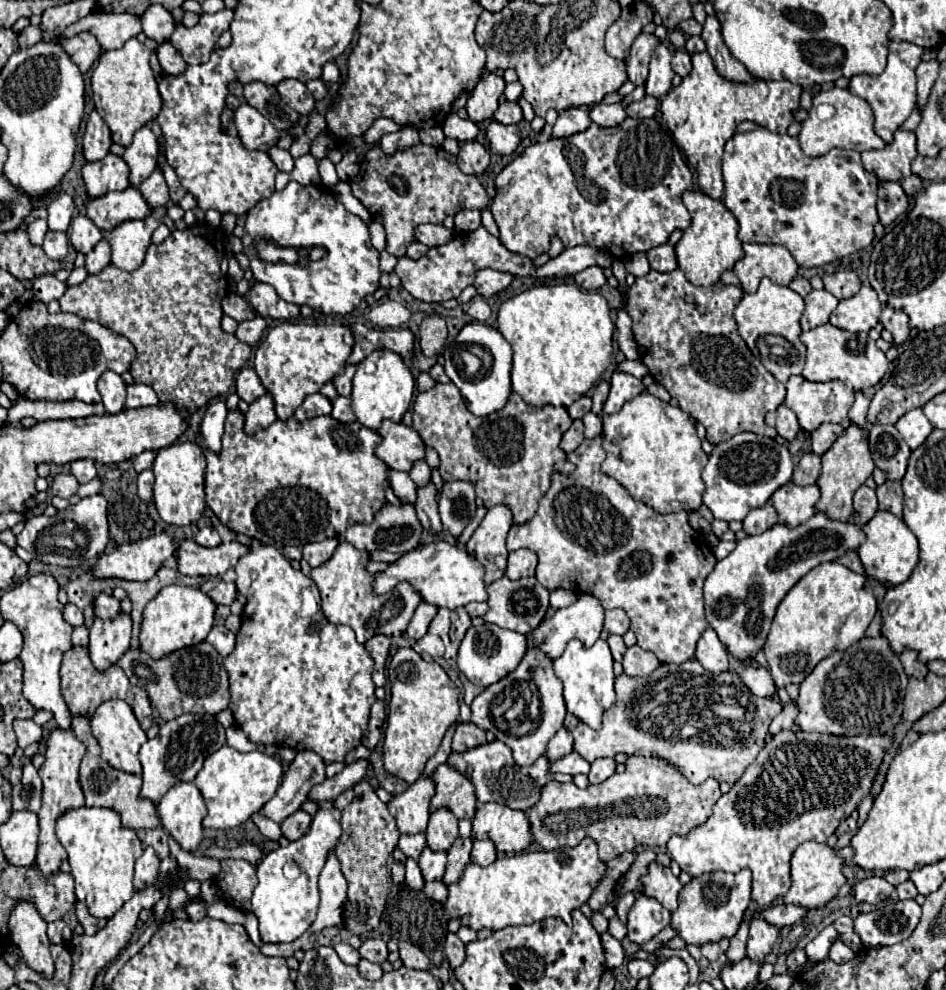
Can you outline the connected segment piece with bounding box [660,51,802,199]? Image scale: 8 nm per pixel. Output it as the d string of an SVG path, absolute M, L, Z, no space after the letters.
M708 51L692 55L692 71L680 83L680 87L670 89L670 93L660 102L660 110L668 129L672 131L676 143L684 151L688 163L694 167L698 187L702 193L722 199L722 151L724 143L734 135L738 123L758 121L758 125L768 127L774 133L786 133L788 125L794 121L794 111L800 107L802 89L790 81L762 81L756 83L736 83L726 81L714 67L714 61Z

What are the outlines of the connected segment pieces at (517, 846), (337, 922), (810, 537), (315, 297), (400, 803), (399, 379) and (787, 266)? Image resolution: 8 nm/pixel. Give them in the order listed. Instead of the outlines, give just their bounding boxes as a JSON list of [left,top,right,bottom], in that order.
[[472,803,532,853],[302,853,348,951],[704,511,864,661],[244,181,380,315],[388,777,436,833],[350,349,414,431],[734,243,800,293]]

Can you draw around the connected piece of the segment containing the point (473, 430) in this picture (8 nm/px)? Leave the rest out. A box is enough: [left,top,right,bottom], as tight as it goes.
[414,383,574,523]

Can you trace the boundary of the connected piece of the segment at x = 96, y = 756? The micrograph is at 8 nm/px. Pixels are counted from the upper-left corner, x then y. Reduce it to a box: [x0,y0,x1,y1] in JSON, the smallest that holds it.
[72,717,160,829]

